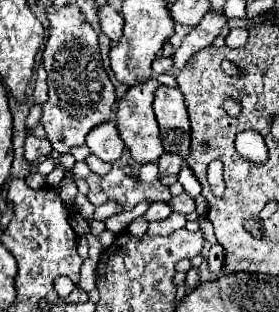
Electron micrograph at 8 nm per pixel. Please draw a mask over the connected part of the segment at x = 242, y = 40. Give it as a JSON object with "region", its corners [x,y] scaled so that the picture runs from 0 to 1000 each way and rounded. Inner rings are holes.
{"region":[[[828,93],[828,106],[806,119],[814,151],[828,157],[857,157],[885,138],[885,99],[878,93]]]}

